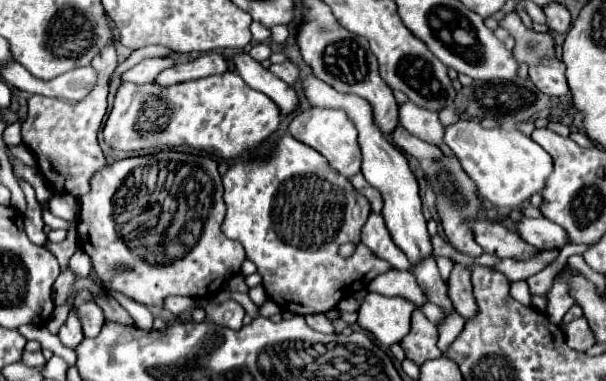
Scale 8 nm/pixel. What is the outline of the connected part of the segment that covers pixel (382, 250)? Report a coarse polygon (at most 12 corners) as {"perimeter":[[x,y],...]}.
{"perimeter":[[370,213],[362,245],[394,269],[410,269],[382,215]]}

